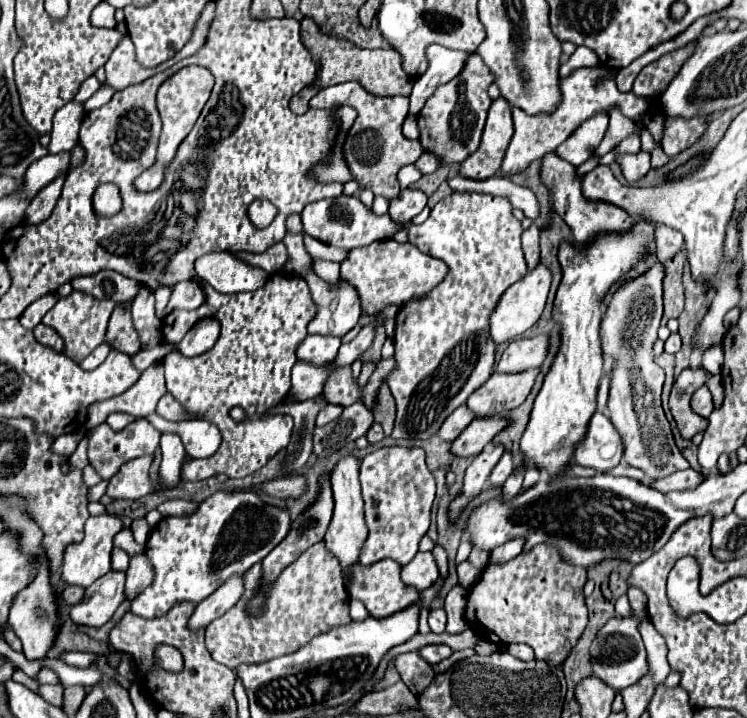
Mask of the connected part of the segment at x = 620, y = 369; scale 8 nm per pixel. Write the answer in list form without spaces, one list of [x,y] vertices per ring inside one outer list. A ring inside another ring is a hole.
[[[655,261],[655,265],[651,265],[643,275],[637,275],[633,279],[627,279],[623,283],[623,287],[619,287],[613,295],[611,301],[605,309],[603,321],[601,321],[601,343],[603,343],[603,353],[613,357],[613,367],[609,369],[609,377],[611,377],[611,389],[609,389],[609,419],[615,425],[615,429],[619,431],[621,439],[623,439],[623,461],[631,467],[637,467],[641,471],[645,471],[647,481],[655,481],[655,479],[663,479],[669,477],[675,471],[681,469],[689,469],[687,459],[681,455],[681,451],[677,449],[673,435],[671,435],[671,427],[669,421],[661,409],[661,387],[665,381],[665,373],[663,369],[653,361],[653,345],[657,341],[657,329],[663,317],[663,279],[665,279],[665,265]]]

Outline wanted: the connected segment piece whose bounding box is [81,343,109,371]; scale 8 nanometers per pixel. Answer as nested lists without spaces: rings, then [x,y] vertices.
[[[101,343],[87,359],[81,361],[81,369],[91,371],[97,368],[106,359],[107,353],[109,353],[109,345],[107,343]]]

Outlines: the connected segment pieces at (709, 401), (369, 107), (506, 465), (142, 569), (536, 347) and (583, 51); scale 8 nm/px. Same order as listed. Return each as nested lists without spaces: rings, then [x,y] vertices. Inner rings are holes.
[[[705,385],[693,393],[691,407],[693,407],[695,413],[699,413],[703,417],[711,415],[711,411],[713,411],[713,397],[711,397],[711,391]]]
[[[347,81],[347,83],[325,87],[309,101],[309,107],[313,109],[331,109],[341,105],[349,105],[357,111],[357,119],[349,129],[349,135],[343,145],[343,157],[347,161],[353,179],[359,183],[361,189],[371,189],[375,195],[381,195],[385,199],[395,199],[399,195],[397,171],[403,165],[415,163],[417,157],[423,153],[419,141],[407,139],[401,133],[401,125],[409,109],[409,99],[401,95],[375,97],[369,95],[357,81]]]
[[[505,451],[501,461],[495,465],[495,469],[489,475],[489,485],[503,485],[505,479],[511,475],[513,467],[515,467],[513,465],[513,455],[511,455],[511,451]]]
[[[145,555],[133,557],[127,569],[127,583],[125,583],[125,595],[129,601],[139,597],[139,591],[143,591],[153,581],[153,569],[147,563]]]
[[[537,335],[531,339],[515,339],[503,351],[495,365],[497,373],[519,373],[539,367],[547,355],[547,337]]]
[[[577,47],[575,53],[567,59],[567,63],[561,65],[559,73],[561,73],[561,77],[567,77],[571,71],[575,71],[579,67],[595,67],[595,65],[599,65],[597,55],[587,47]]]

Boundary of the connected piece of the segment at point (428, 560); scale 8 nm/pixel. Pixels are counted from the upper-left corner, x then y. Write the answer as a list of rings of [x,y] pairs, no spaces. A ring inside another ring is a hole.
[[[419,551],[407,565],[401,567],[401,579],[407,585],[417,587],[419,591],[423,591],[431,583],[435,583],[437,577],[439,577],[439,569],[437,569],[437,563],[429,551],[427,553]]]

